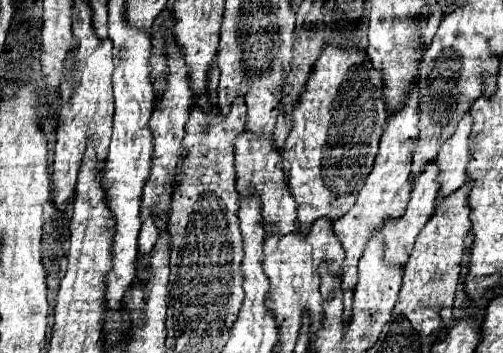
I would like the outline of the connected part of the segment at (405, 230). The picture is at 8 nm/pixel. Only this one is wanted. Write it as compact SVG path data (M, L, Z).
M435 160L427 162L425 170L415 178L413 192L411 192L411 200L409 200L409 204L407 204L405 214L399 216L399 218L391 218L391 222L383 224L385 262L387 262L387 264L397 264L397 266L405 266L405 264L407 264L407 258L409 258L409 254L411 254L411 250L413 250L413 244L415 244L417 234L423 230L425 222L429 220L429 216L431 216L433 210L435 210L435 200L437 200L437 192L439 192L437 176L439 176L437 162L435 162Z

